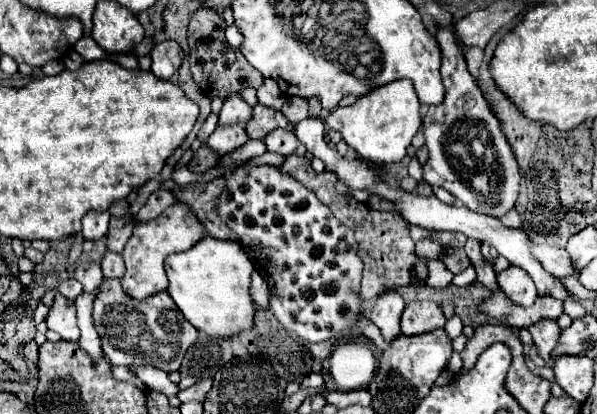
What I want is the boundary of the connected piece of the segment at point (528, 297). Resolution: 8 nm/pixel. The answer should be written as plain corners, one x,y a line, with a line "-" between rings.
508,266
506,270
502,270
498,276
498,286
500,290
516,304
520,306
532,306
536,300
536,288
532,278
528,278
528,274
524,274
524,270
516,268
516,266

